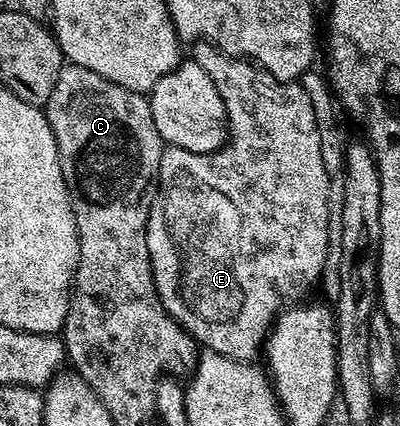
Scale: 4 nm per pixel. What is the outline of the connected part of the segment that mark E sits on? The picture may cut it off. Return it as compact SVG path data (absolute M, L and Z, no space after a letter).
M206 40L195 41L191 48L191 59L195 60L198 66L202 66L206 74L210 74L214 86L218 86L218 94L222 94L222 102L226 106L228 115L230 135L227 144L219 148L217 152L191 152L171 146L165 147L160 159L160 175L152 197L152 209L148 219L148 249L152 263L152 281L156 284L156 293L162 306L190 333L197 345L203 346L207 351L217 352L235 360L252 362L257 359L255 356L259 352L261 355L277 316L285 308L301 303L307 297L304 295L312 287L316 288L321 283L328 242L327 222L331 182L322 162L322 142L319 141L310 94L306 94L306 90L299 82L274 78L274 74L270 74L260 65L252 63L251 60L228 56Z

